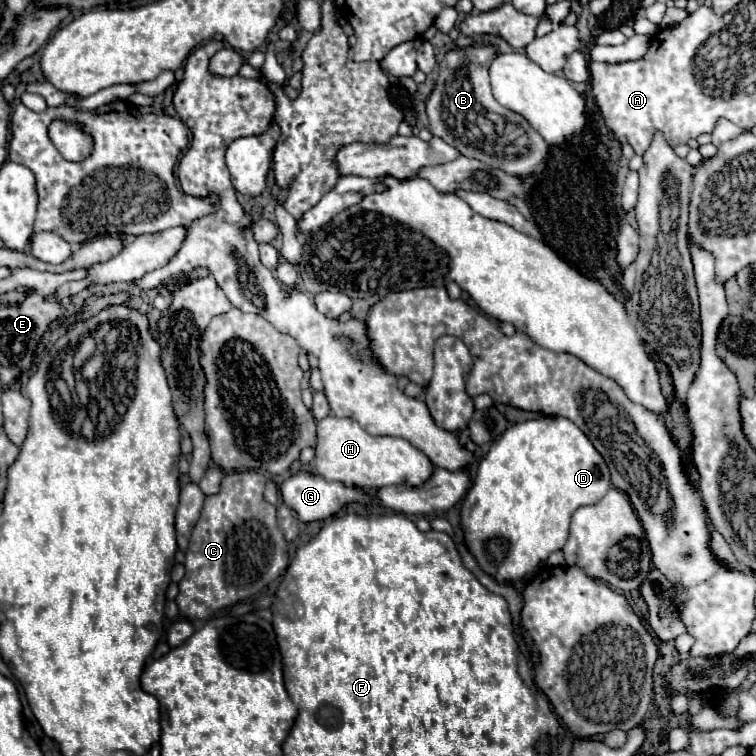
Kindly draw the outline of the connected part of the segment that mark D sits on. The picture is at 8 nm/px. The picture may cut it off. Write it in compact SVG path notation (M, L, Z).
M544 416L512 424L492 442L462 500L464 542L482 572L496 582L524 580L552 552L562 550L574 510L596 504L608 488L610 472L604 458L574 422Z

